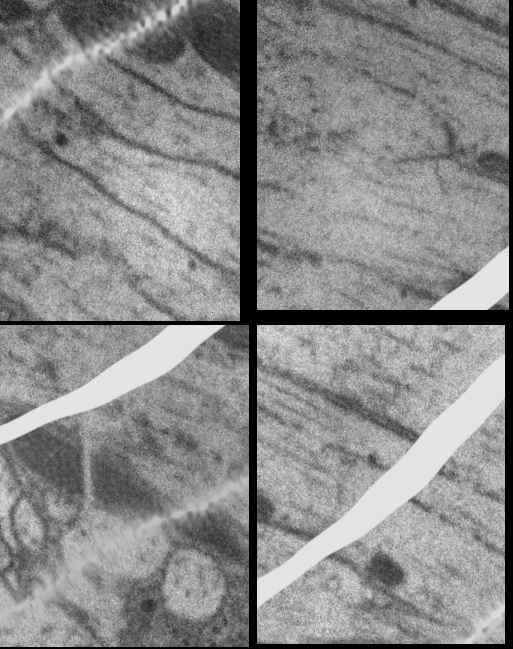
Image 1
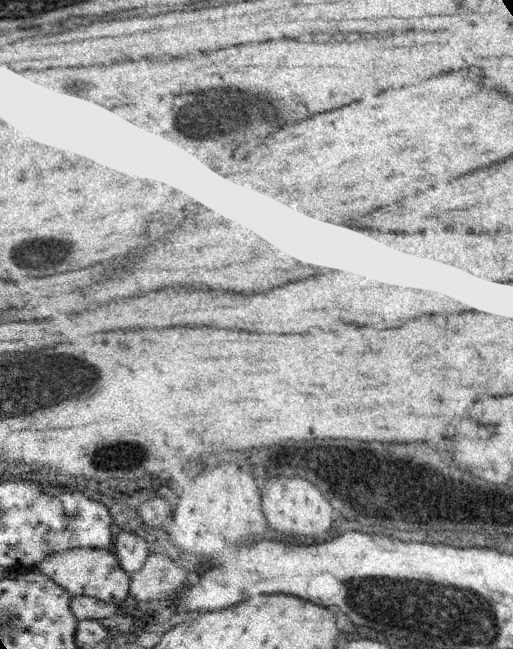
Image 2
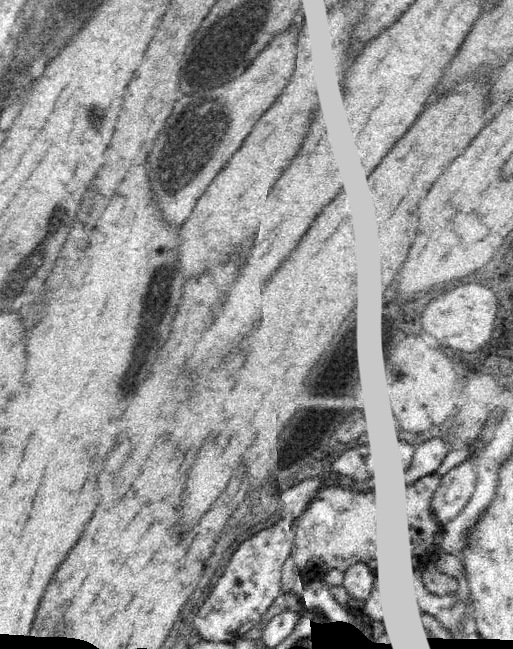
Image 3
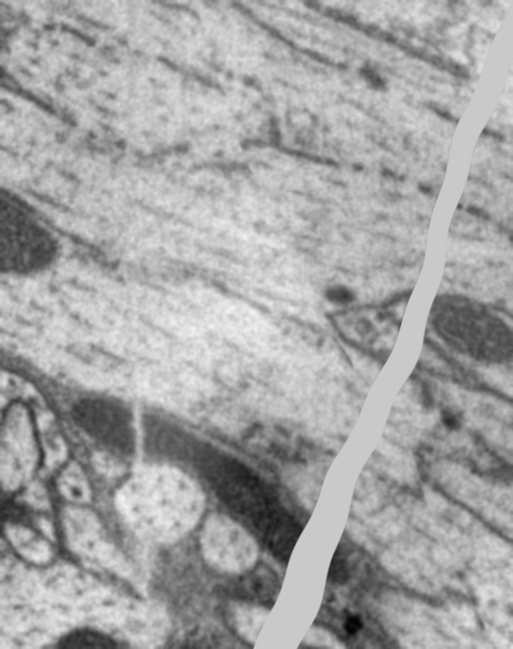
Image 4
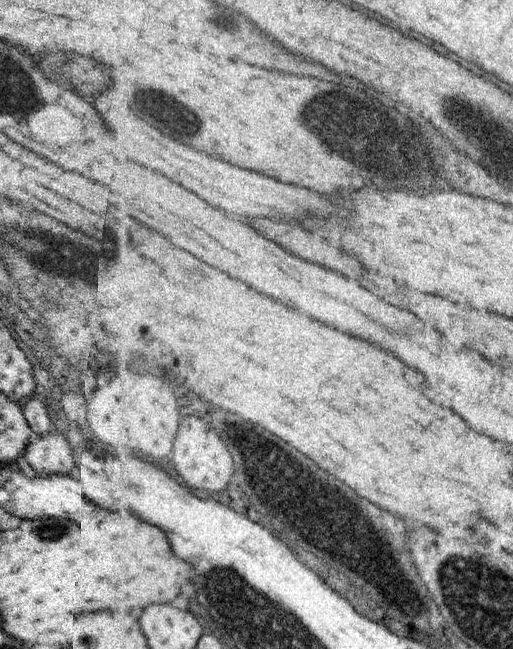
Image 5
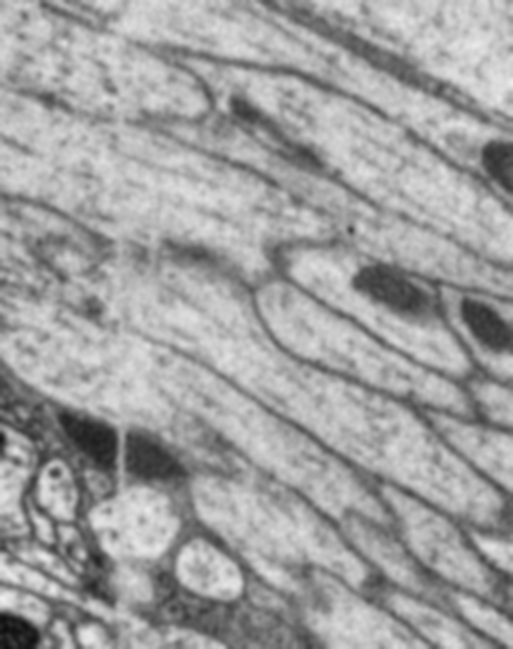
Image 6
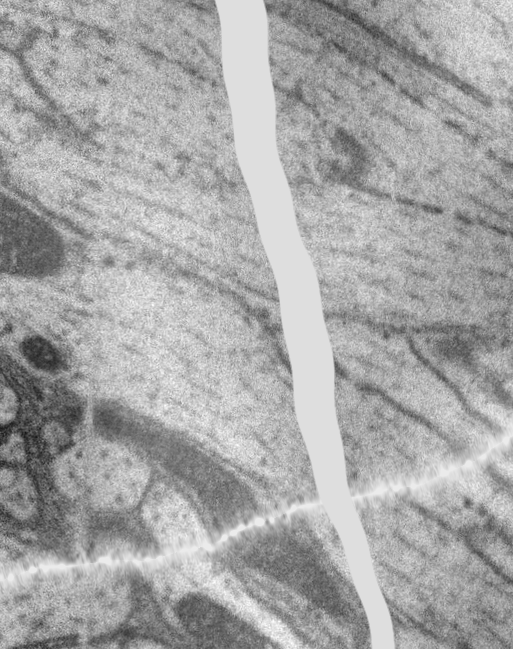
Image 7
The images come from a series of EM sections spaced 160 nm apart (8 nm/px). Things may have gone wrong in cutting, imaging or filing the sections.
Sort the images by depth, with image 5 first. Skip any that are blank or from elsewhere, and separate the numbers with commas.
5, 2, 7, 4, 1, 3, 6

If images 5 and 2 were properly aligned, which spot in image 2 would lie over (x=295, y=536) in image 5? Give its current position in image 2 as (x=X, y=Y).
(x=406, y=515)

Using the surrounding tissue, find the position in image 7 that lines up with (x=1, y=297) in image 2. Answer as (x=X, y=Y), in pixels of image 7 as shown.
(x=75, y=144)

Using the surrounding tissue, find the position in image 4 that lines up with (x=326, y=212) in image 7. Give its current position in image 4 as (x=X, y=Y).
(x=310, y=197)

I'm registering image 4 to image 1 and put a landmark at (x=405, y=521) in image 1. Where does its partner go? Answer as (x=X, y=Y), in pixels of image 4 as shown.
(x=478, y=156)

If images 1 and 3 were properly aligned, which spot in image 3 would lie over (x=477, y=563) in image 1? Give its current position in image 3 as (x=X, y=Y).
(x=87, y=30)

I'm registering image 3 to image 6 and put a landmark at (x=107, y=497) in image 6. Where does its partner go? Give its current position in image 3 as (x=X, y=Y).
(x=405, y=412)

